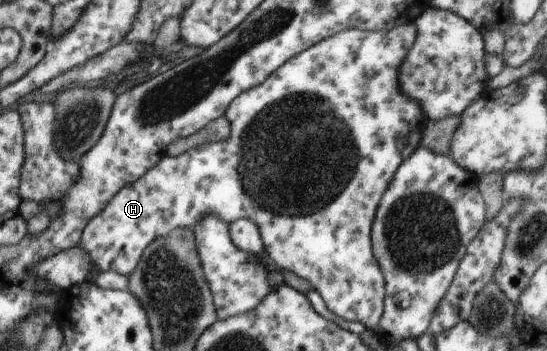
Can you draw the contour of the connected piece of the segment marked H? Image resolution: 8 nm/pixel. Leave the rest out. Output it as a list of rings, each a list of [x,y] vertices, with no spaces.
[[[404,20],[400,26],[396,26],[389,31],[346,29],[345,31],[336,33],[333,37],[312,45],[312,47],[302,51],[299,55],[288,59],[261,85],[240,93],[233,103],[230,103],[228,111],[225,114],[230,123],[230,137],[226,141],[204,143],[193,149],[188,149],[188,151],[182,153],[182,155],[178,155],[178,157],[169,157],[165,153],[152,169],[148,169],[134,183],[124,185],[108,201],[104,210],[100,211],[98,215],[94,215],[88,221],[88,225],[84,227],[79,246],[90,255],[90,261],[92,261],[97,269],[96,273],[99,274],[106,270],[114,270],[129,277],[138,266],[138,263],[140,263],[144,249],[147,249],[152,241],[156,241],[158,237],[166,237],[168,233],[172,233],[175,229],[190,228],[193,230],[208,215],[216,215],[220,221],[224,221],[226,224],[234,223],[234,221],[238,221],[241,218],[252,219],[258,225],[258,230],[263,240],[267,241],[268,257],[276,263],[276,267],[289,270],[291,273],[298,275],[298,278],[306,279],[314,287],[314,290],[322,295],[322,299],[328,305],[328,309],[332,313],[336,313],[338,317],[342,317],[342,319],[346,319],[347,321],[364,323],[367,329],[378,333],[380,319],[382,319],[382,313],[384,313],[386,285],[382,269],[380,269],[380,265],[374,258],[374,253],[371,249],[371,225],[374,222],[378,203],[380,203],[384,191],[388,189],[388,183],[392,181],[394,173],[404,162],[404,159],[412,155],[421,145],[422,131],[424,131],[427,123],[426,115],[424,115],[422,107],[418,105],[418,101],[406,97],[400,91],[402,87],[398,83],[402,61],[406,59],[406,55],[408,55],[410,47],[414,45],[416,37],[417,29],[415,23],[410,23],[407,20]]]

